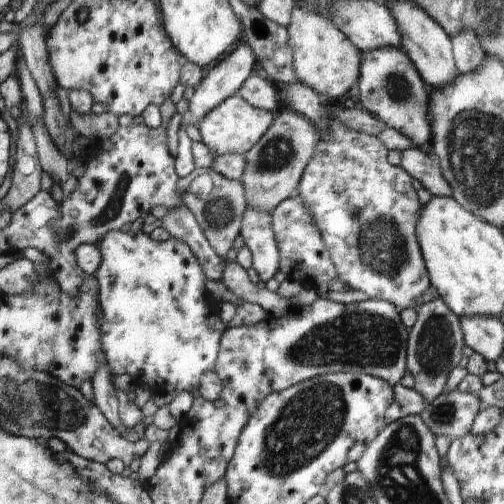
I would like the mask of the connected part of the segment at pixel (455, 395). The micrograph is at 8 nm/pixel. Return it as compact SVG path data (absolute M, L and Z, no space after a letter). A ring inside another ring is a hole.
M456 389L448 394L442 393L436 400L427 403L420 412L420 418L435 437L443 435L455 439L471 432L480 410L477 393L469 394Z

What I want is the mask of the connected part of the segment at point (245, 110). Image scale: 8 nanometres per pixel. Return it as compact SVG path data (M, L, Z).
M234 93L231 97L220 102L216 108L212 108L196 126L202 138L202 142L212 150L215 155L239 154L244 155L257 140L262 138L262 134L268 130L272 124L274 114L270 111L250 106L240 94Z

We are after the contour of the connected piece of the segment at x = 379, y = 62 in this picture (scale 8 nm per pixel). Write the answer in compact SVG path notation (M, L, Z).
M376 48L360 52L360 76L358 78L360 98L358 105L376 115L387 127L406 135L418 149L431 152L432 128L428 120L430 106L430 86L427 85L415 64L402 48Z

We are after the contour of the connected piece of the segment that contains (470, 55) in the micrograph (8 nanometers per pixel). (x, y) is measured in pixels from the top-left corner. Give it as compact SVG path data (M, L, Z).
M466 28L458 32L456 36L450 36L450 42L452 42L452 54L459 74L468 74L480 68L480 62L486 56L486 52L479 38L476 38L474 30Z

